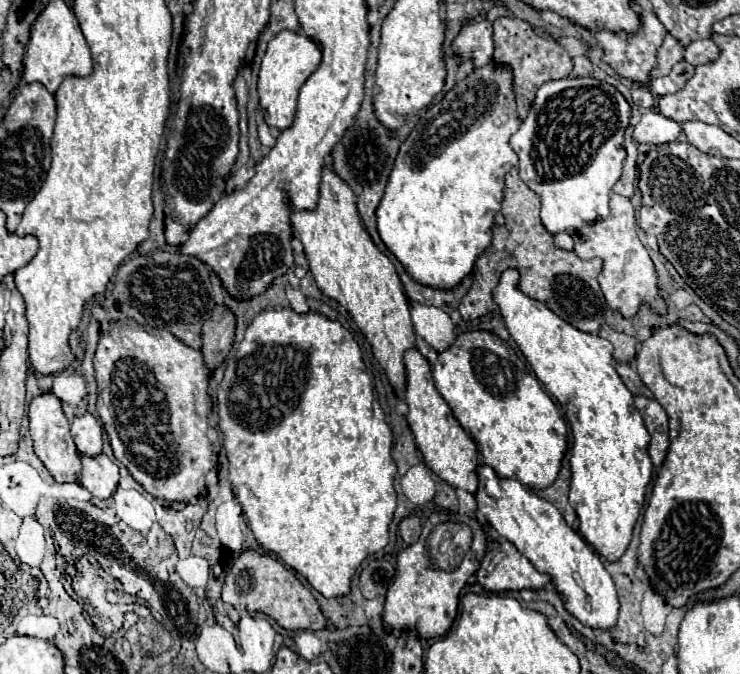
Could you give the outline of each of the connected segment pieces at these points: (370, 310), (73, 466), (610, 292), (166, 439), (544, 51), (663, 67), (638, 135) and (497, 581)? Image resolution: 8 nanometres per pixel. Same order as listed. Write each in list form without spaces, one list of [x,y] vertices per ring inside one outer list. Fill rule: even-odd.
[[[324,168],[318,208],[292,212],[290,220],[294,234],[304,244],[304,254],[316,286],[324,296],[336,300],[350,312],[354,324],[370,342],[374,358],[386,370],[394,392],[402,392],[406,386],[406,368],[402,358],[406,350],[416,346],[410,306],[396,268],[374,246],[368,232],[364,232],[360,224],[354,192],[348,188],[348,184],[344,184],[344,180],[340,180],[340,176]]]
[[[42,394],[32,400],[32,404],[30,404],[30,436],[34,442],[36,456],[48,468],[48,472],[52,474],[52,478],[56,482],[78,482],[80,470],[82,470],[78,450],[76,450],[76,444],[70,434],[70,422],[66,420],[66,416],[62,412],[62,404],[60,404],[60,400],[56,400],[56,396]]]
[[[612,194],[610,196],[610,214],[602,222],[586,224],[584,228],[572,232],[574,252],[578,258],[602,258],[604,268],[598,276],[606,306],[614,312],[620,312],[624,318],[634,318],[642,304],[648,304],[650,310],[658,316],[668,312],[668,306],[658,290],[658,274],[654,262],[648,256],[648,250],[636,236],[636,218],[630,198]]]
[[[112,322],[106,332],[102,332],[98,350],[94,356],[96,382],[98,382],[98,402],[96,412],[104,422],[104,430],[110,438],[112,452],[120,460],[132,478],[144,486],[158,500],[192,502],[194,498],[206,494],[206,472],[214,466],[212,444],[206,436],[208,432],[208,370],[204,368],[202,352],[180,344],[166,330],[148,330],[130,322]],[[116,326],[124,326],[128,332],[116,334]]]
[[[500,16],[494,20],[492,26],[494,26],[494,36],[492,36],[494,38],[494,62],[512,70],[518,116],[520,116],[520,120],[524,120],[528,116],[536,90],[548,80],[566,78],[574,66],[572,58],[554,38],[538,36],[526,20],[520,20],[514,16],[510,16],[510,18]]]
[[[666,36],[664,44],[660,46],[660,52],[658,52],[660,68],[656,68],[656,76],[664,76],[664,72],[670,72],[672,64],[678,64],[682,58],[684,58],[682,44],[674,36]]]
[[[652,110],[642,114],[640,122],[634,128],[634,140],[638,144],[666,144],[682,138],[682,128],[674,120]]]
[[[508,540],[492,542],[476,572],[476,582],[486,592],[538,590],[550,582],[548,574],[540,574],[526,556],[522,556]]]

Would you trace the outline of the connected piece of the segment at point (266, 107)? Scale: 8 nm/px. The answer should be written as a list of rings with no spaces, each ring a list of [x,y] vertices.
[[[284,30],[270,40],[258,74],[258,100],[268,126],[286,130],[294,124],[298,92],[306,82],[306,78],[318,68],[320,60],[322,60],[320,46],[304,34]]]

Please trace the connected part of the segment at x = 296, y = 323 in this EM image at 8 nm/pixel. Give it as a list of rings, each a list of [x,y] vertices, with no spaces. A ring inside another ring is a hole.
[[[292,308],[282,310],[264,310],[260,312],[248,326],[244,340],[240,342],[234,358],[228,362],[224,380],[218,390],[218,428],[224,436],[224,448],[228,454],[228,480],[234,486],[234,494],[242,504],[244,518],[254,532],[260,548],[268,554],[274,554],[280,562],[302,574],[312,588],[316,588],[324,598],[346,596],[350,592],[350,582],[356,568],[368,554],[382,550],[388,544],[388,530],[392,524],[392,516],[396,510],[396,492],[394,492],[394,476],[396,464],[392,460],[392,432],[386,424],[385,415],[372,392],[372,380],[366,374],[366,366],[362,362],[360,348],[346,328],[338,322],[330,322],[320,314],[308,312],[306,316],[296,314]]]

